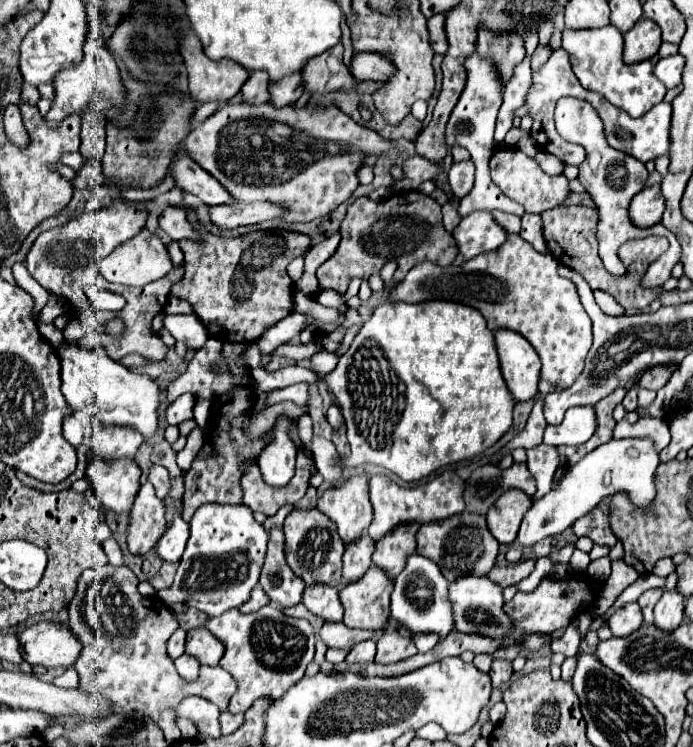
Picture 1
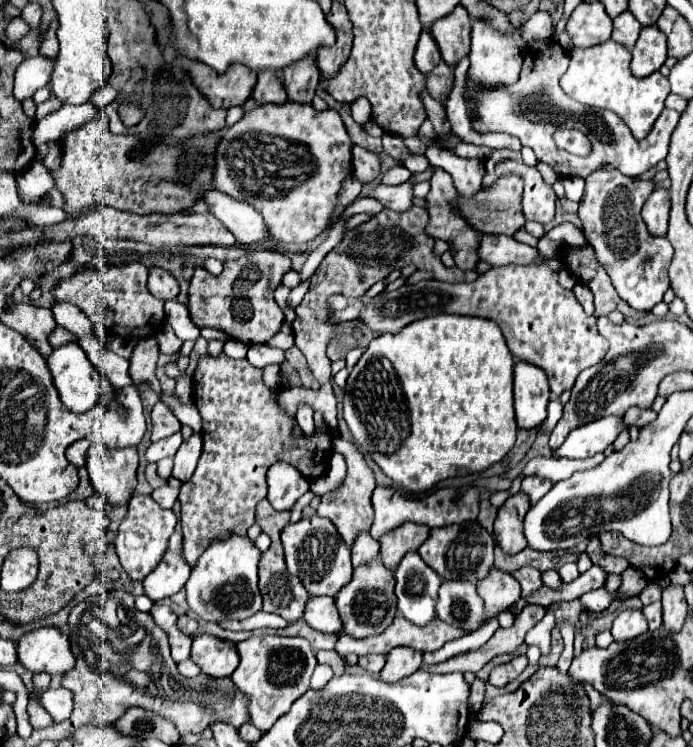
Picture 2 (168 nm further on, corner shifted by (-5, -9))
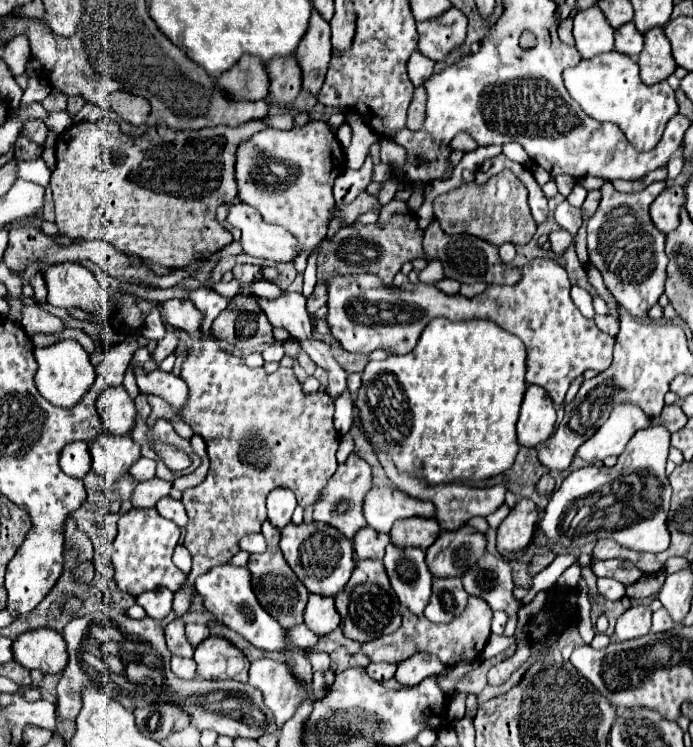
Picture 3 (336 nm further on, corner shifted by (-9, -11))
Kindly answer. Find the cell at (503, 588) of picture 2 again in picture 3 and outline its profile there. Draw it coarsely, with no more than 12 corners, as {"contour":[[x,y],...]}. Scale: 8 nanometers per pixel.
{"contour":[[468,600],[462,616],[432,624],[408,610],[394,634],[362,644],[372,662],[416,652],[444,666],[478,660],[492,610]]}

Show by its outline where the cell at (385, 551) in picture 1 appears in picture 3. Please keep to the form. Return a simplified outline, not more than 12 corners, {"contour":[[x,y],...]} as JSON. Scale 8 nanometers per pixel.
{"contour":[[434,518],[396,520],[396,546],[426,550],[440,534]]}

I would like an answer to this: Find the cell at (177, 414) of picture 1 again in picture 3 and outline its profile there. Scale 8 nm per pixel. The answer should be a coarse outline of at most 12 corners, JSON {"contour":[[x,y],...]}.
{"contour":[[136,460],[128,474],[138,482],[154,478],[154,460]]}

